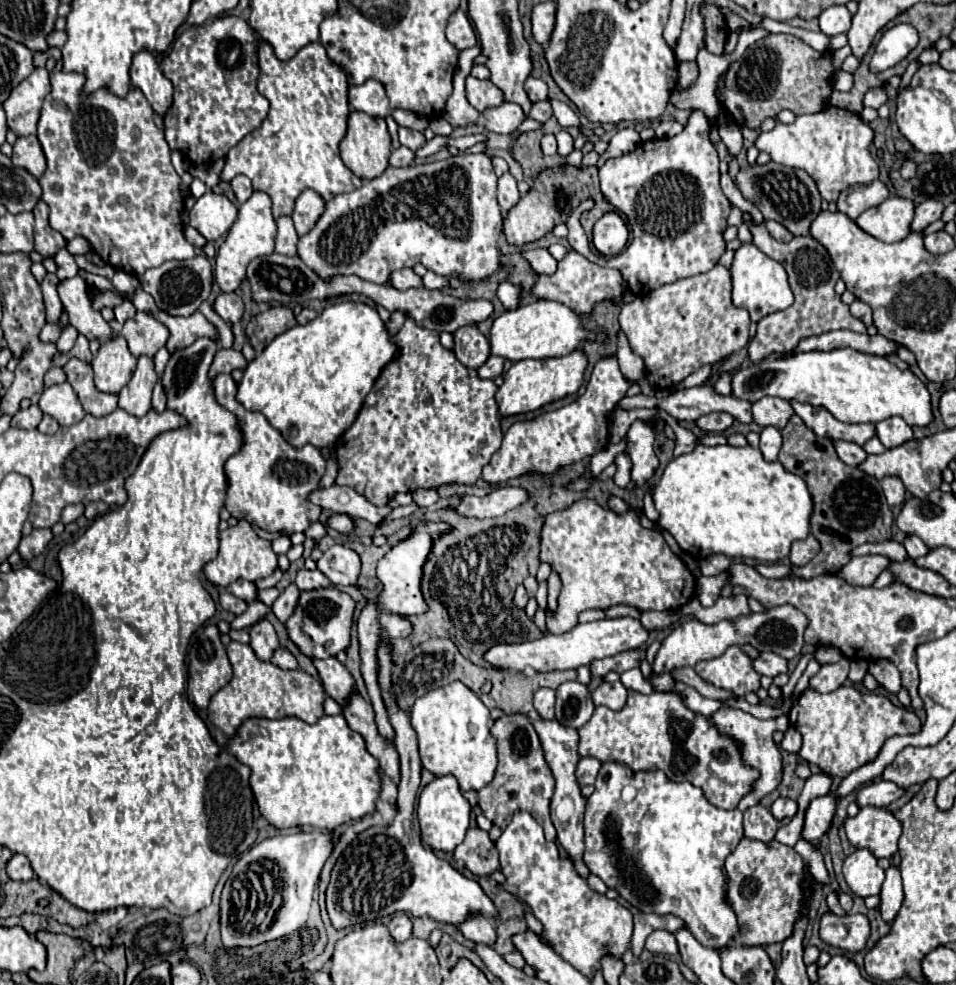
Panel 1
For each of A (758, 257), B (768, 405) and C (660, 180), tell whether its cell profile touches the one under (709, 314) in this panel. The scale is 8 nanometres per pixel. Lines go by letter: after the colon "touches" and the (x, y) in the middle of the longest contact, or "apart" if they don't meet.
A: touches (733, 301)
B: apart
C: touches (676, 280)

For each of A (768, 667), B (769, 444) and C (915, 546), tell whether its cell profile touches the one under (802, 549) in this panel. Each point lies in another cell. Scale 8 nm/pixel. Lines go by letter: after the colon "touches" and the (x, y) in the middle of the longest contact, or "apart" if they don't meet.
A: apart
B: apart
C: apart

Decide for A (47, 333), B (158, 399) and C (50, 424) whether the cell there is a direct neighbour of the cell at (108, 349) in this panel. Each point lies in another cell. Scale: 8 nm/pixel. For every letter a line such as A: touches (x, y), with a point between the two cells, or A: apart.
A: apart
B: apart
C: apart

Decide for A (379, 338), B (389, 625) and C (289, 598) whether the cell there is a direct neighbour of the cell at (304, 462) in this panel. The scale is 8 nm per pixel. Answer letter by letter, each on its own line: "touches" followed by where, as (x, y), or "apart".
A: touches (271, 424)
B: apart
C: apart

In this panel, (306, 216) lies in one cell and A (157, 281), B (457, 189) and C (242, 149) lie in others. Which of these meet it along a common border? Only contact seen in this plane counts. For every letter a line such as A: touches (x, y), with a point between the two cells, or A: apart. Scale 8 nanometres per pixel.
A: apart
B: touches (315, 223)
C: touches (302, 192)

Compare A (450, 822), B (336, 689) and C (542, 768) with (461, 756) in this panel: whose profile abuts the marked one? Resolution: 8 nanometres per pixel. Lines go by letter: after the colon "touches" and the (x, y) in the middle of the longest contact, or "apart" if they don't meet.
A: touches (453, 776)
B: apart
C: touches (496, 757)

